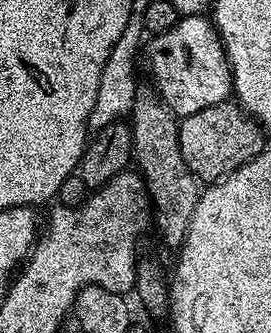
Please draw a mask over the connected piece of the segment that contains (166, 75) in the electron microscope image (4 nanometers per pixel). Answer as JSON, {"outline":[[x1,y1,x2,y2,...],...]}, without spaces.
{"outline":[[179,16,178,22,168,31,151,36,149,40,153,84,162,104,170,108,175,118,193,115,231,96,230,64,209,16]]}

